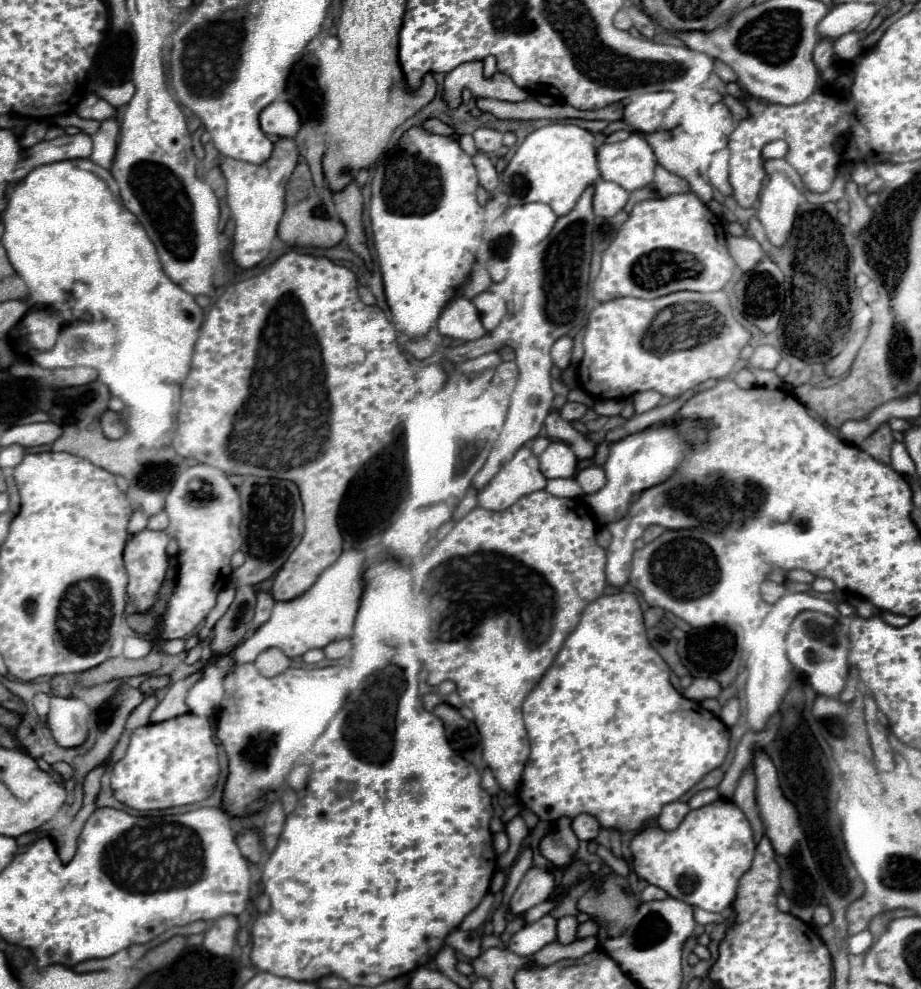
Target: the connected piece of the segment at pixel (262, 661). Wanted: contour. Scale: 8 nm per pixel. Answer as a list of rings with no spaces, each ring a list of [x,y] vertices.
[[[268,648],[256,658],[254,664],[262,676],[276,676],[290,666],[290,658],[286,658],[278,648]]]

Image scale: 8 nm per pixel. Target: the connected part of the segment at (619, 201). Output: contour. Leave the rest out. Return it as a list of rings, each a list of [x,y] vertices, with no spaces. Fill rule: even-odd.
[[[598,180],[594,190],[594,214],[602,218],[610,218],[618,214],[628,202],[628,192],[614,182]]]

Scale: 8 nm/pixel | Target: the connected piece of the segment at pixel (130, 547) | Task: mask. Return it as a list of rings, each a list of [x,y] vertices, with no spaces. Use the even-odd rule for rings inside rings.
[[[142,530],[126,542],[124,548],[124,566],[128,572],[128,602],[126,602],[126,612],[146,612],[160,590],[160,584],[166,576],[168,568],[168,556],[166,556],[166,546],[168,546],[168,536],[164,532],[152,532],[152,530]]]

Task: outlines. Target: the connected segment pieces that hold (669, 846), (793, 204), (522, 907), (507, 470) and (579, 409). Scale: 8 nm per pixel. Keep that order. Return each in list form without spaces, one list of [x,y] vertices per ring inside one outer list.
[[[728,800],[708,804],[708,808],[690,810],[684,824],[674,832],[646,828],[630,844],[638,878],[660,886],[672,898],[688,902],[710,912],[722,912],[734,902],[740,876],[750,868],[754,858],[754,838],[746,816]]]
[[[782,172],[772,174],[768,184],[762,188],[758,220],[774,246],[782,246],[788,240],[800,196],[800,190]]]
[[[532,866],[522,882],[518,884],[512,900],[510,900],[510,908],[514,914],[524,914],[526,910],[530,910],[532,906],[548,900],[548,896],[552,894],[556,882],[554,882],[554,874],[548,868],[536,868]]]
[[[522,446],[510,462],[486,484],[482,494],[478,492],[478,504],[486,510],[506,510],[522,496],[544,490],[546,478],[538,468],[538,456],[528,446]]]
[[[566,402],[560,410],[560,416],[568,422],[574,422],[574,420],[580,420],[584,414],[586,414],[586,406],[584,404],[578,404],[578,402]]]

